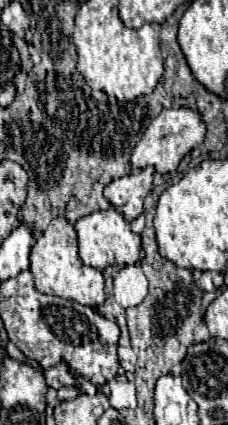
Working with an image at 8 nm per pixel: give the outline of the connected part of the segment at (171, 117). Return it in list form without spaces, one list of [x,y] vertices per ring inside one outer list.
[[[179,107],[179,109],[165,109],[161,111],[145,129],[141,141],[135,145],[133,155],[131,155],[131,165],[133,169],[137,167],[147,167],[153,165],[157,173],[167,175],[171,171],[177,169],[179,161],[195,147],[199,147],[205,139],[205,123],[201,119],[201,113],[195,109],[187,109],[187,107]]]

